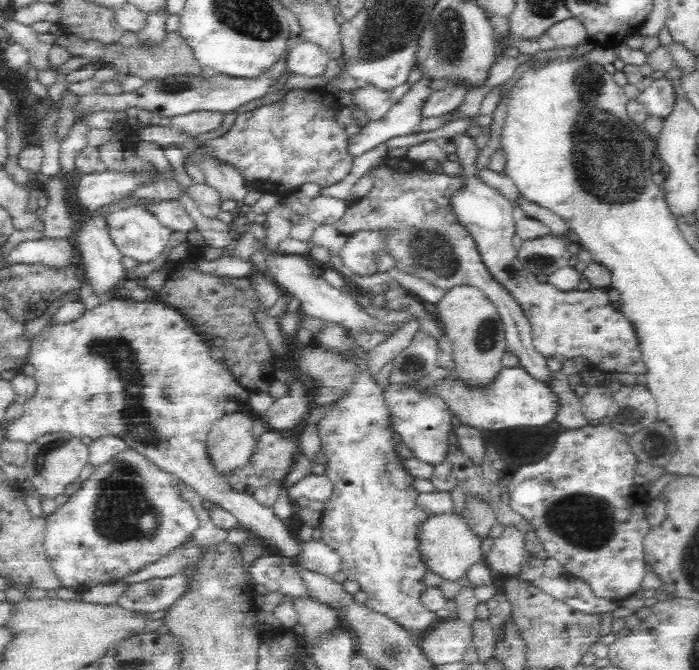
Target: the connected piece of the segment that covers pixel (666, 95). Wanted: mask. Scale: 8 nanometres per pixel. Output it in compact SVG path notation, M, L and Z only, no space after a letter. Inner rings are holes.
M663 77L637 94L637 101L643 104L648 114L663 119L672 110L674 95L670 81Z

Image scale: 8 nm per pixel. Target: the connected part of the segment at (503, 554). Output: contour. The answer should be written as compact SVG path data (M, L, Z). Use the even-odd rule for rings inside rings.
M508 526L500 536L492 540L492 548L484 555L484 562L492 572L506 574L506 576L517 576L525 563L525 541L522 533L514 527Z

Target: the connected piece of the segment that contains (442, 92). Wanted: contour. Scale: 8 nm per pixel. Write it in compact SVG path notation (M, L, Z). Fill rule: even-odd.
M446 86L432 92L422 101L419 108L421 118L440 118L452 112L460 104L468 90L463 86Z

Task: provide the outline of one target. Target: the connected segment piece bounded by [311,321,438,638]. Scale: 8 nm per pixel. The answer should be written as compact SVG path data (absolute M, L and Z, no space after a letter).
M324 321L322 322L322 326L320 326L320 330L312 337L311 343L317 346L317 348L321 348L324 352L336 352L339 353L339 356L345 356L345 358L353 364L353 370L355 370L355 375L349 382L349 385L344 389L343 395L329 405L326 405L324 415L320 418L320 421L317 422L317 431L321 440L321 452L325 454L326 460L328 460L325 464L325 476L328 476L328 479L332 481L333 485L333 494L330 496L330 499L325 502L324 511L321 513L321 524L319 526L322 530L321 540L328 547L332 548L336 555L340 556L341 571L346 574L347 578L358 581L358 583L360 583L360 588L368 593L368 598L366 598L365 603L372 605L372 608L376 609L377 612L387 614L389 618L402 624L413 637L418 638L438 620L436 614L426 610L420 602L422 591L424 587L426 587L424 575L427 567L421 560L420 553L418 553L418 538L416 538L416 532L418 532L418 524L420 524L428 514L424 513L416 506L416 496L418 496L418 493L416 493L416 490L412 487L414 478L406 472L406 469L401 463L402 458L396 453L396 446L400 446L401 442L399 436L397 436L395 432L389 430L389 412L385 406L382 388L380 388L380 384L376 382L376 377L370 373L369 359L366 359L367 352L356 344L356 340L354 340L354 336L352 336L352 331L354 330L350 330L340 323L336 323L336 321Z

